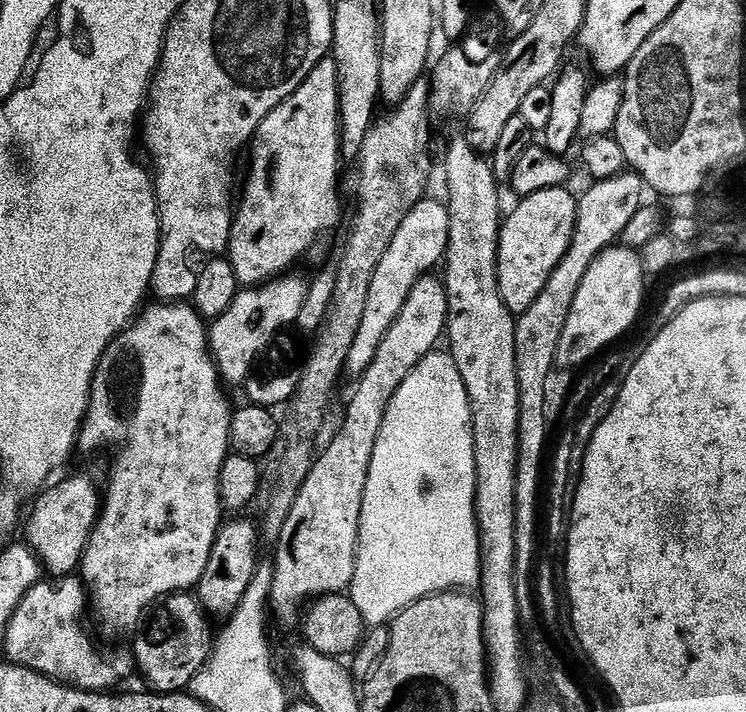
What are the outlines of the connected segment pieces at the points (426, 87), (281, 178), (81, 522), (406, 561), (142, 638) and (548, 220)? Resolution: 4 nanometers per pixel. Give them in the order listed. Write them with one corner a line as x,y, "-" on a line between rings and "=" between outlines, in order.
421,78
410,86
410,90
388,113
381,115
373,123
370,134
366,134
366,142
360,151
358,167
360,167
360,197
356,200
356,217
352,220
352,233
344,244
344,253
340,256
340,264
336,268
336,285
334,298
330,298
330,310
326,310
324,325
315,333
312,353
308,361
303,361
300,370
300,381
296,393
283,405
278,416
280,429
270,455
266,460
266,480
268,509
264,512
264,521
259,521
258,527
263,543
275,545
282,534
282,526
286,526
286,518
290,518
290,510
306,482
312,469
312,463
318,455
316,439
324,428
324,415
328,412
328,403
332,400
332,391
340,374
344,374
350,354
350,346
354,346
354,338
358,334
358,326
362,326
362,314
366,314
366,294
370,294
370,281
374,279
374,270
378,270
378,262
382,262
386,250
390,250
390,242
394,242
394,234
398,234
398,226
406,219
406,214
414,210
420,200
425,199
428,179
432,176
432,90
427,79
=
332,59
319,60
302,86
266,114
250,141
250,152
251,148
248,181
244,184
244,197
241,200
239,197
232,218
226,256
244,286
266,284
295,269
292,267
319,242
320,236
340,224
340,95
338,70
=
72,476
69,480
57,479
49,483
35,497
36,505
32,508
32,517
28,520
28,536
26,542
36,551
36,556
44,564
44,571
52,578
68,578
73,575
72,572
81,567
84,551
90,542
90,534
96,525
96,519
100,517
100,506
102,503
102,492
88,476
=
433,350
390,398
366,478
360,545
350,595
365,625
384,626
403,608
435,592
472,590
480,583
480,531
476,525
476,455
472,407
451,351
=
174,592
157,600
148,609
135,633
134,664
144,675
144,680
153,693
184,692
188,683
206,666
214,643
213,621
199,599
188,592
=
567,187
538,190
538,194
530,194
519,201
520,204
500,225
500,241
496,258
498,274
498,290
502,294
502,302
512,311
513,316
520,317
530,306
534,306
534,298
542,294
542,286
550,282
550,274
554,274
554,266
562,262
566,250
572,241
576,221
577,197
568,193

